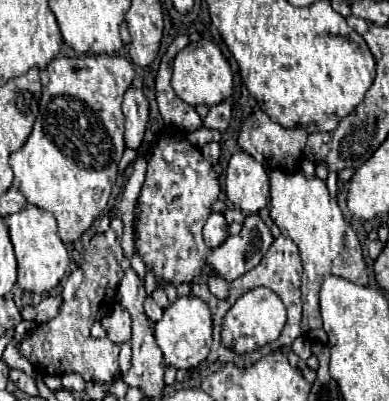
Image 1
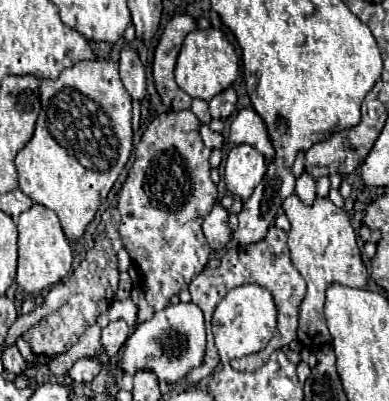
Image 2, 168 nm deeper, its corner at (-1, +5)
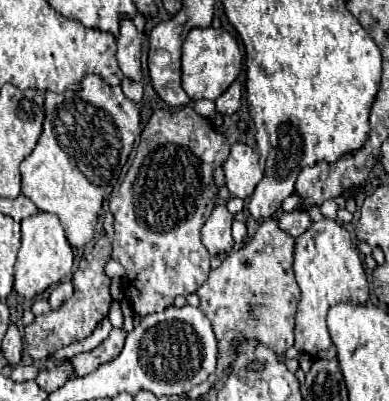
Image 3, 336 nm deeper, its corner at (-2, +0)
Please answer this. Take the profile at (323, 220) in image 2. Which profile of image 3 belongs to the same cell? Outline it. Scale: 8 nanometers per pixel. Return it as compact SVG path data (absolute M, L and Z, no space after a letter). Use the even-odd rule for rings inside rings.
M331 219L313 223L307 233L297 237L295 243L295 277L301 289L297 323L295 323L295 347L301 353L309 353L317 359L333 359L335 349L329 337L325 317L333 303L363 305L369 297L369 283L363 271L359 253L351 243L351 235L343 225Z

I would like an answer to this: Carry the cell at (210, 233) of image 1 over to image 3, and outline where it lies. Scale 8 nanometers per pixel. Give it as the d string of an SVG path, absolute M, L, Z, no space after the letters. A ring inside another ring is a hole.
M217 205L201 229L203 245L211 255L223 255L231 251L233 247L231 223L233 223L233 215L227 211L227 207Z

